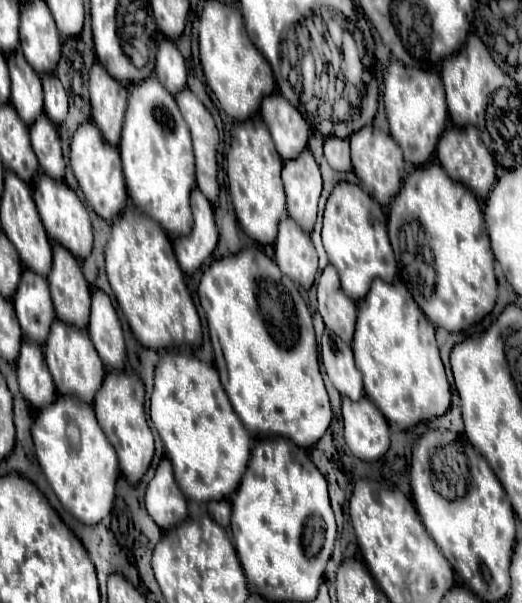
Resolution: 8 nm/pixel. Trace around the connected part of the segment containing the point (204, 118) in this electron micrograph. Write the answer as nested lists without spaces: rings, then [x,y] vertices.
[[[183,89],[175,95],[183,119],[189,125],[195,151],[197,187],[209,197],[211,205],[217,205],[219,181],[217,181],[217,143],[219,133],[209,109],[195,97],[191,89]]]

